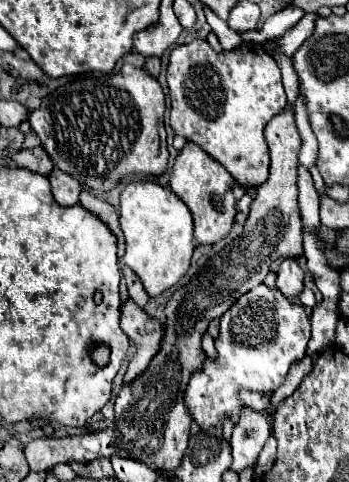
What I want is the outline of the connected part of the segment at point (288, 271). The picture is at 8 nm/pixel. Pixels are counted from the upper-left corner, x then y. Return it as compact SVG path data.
M285 259L277 273L277 287L287 299L297 299L303 291L303 269L295 259Z

